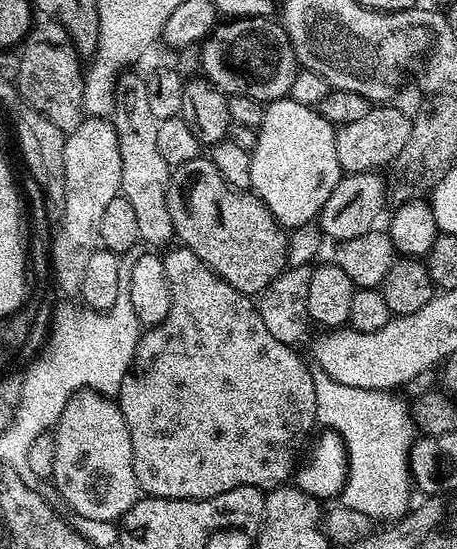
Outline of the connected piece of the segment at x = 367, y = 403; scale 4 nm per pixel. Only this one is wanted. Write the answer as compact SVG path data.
M319 370L312 372L312 381L316 424L321 429L336 432L342 438L348 455L343 507L358 510L374 522L399 520L408 512L414 493L409 456L418 439L418 429L412 421L409 401L392 390L383 392L342 386L342 382L334 382L330 374Z

